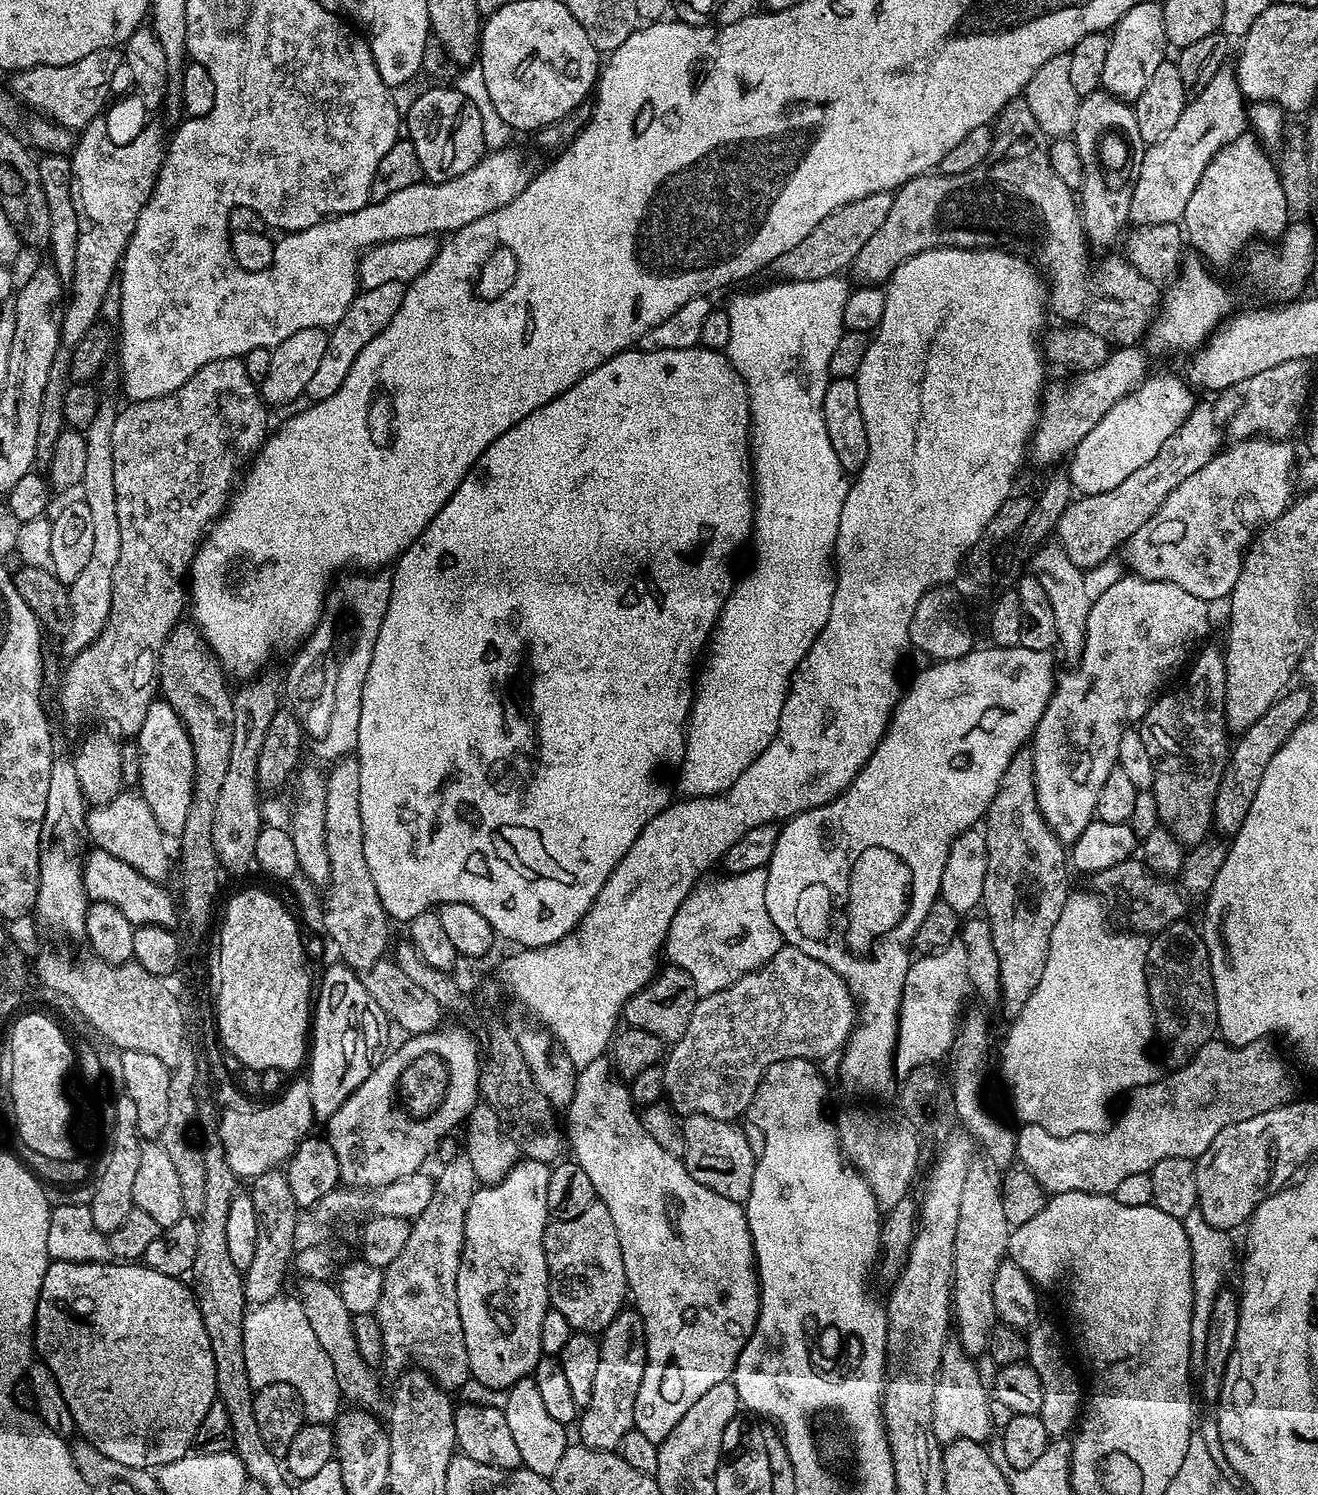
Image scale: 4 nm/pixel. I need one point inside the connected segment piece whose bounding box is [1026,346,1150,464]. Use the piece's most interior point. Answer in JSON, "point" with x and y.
{"point":[1070,408]}

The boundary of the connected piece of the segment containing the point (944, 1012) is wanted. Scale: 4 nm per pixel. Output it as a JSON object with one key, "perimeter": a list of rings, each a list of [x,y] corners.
{"perimeter":[[[959,938],[940,952],[917,957],[908,968],[900,1003],[899,1034],[893,1052],[893,1069],[899,1077],[907,1076],[921,1064],[937,1063],[951,1051],[960,1004],[966,990],[968,992],[967,974],[966,948]]]}

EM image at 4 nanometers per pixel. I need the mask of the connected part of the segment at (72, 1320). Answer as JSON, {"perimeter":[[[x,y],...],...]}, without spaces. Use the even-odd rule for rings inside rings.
{"perimeter":[[[51,1261],[46,1270],[46,1278],[42,1278],[42,1290],[38,1298],[34,1352],[42,1363],[50,1366],[50,1374],[58,1378],[62,1398],[66,1398],[66,1406],[70,1406],[70,1414],[76,1423],[76,1432],[83,1439],[98,1446],[102,1454],[114,1458],[114,1462],[122,1462],[122,1466],[138,1466],[155,1470],[164,1464],[178,1462],[178,1458],[189,1455],[193,1451],[196,1435],[210,1406],[218,1400],[214,1374],[214,1350],[210,1350],[210,1337],[206,1335],[206,1326],[202,1323],[202,1314],[198,1310],[198,1302],[191,1287],[183,1279],[158,1274],[158,1270],[150,1270],[143,1262],[95,1264],[94,1262]]]}

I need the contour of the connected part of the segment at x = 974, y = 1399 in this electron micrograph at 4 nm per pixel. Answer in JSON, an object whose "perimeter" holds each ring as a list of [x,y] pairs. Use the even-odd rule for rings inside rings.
{"perimeter":[[[949,1346],[944,1350],[944,1359],[940,1361],[940,1375],[936,1377],[932,1407],[932,1432],[942,1446],[952,1444],[955,1440],[984,1442],[992,1432],[993,1405],[990,1403],[990,1392],[986,1387],[986,1380],[980,1377],[976,1364],[977,1361],[959,1346]]]}

